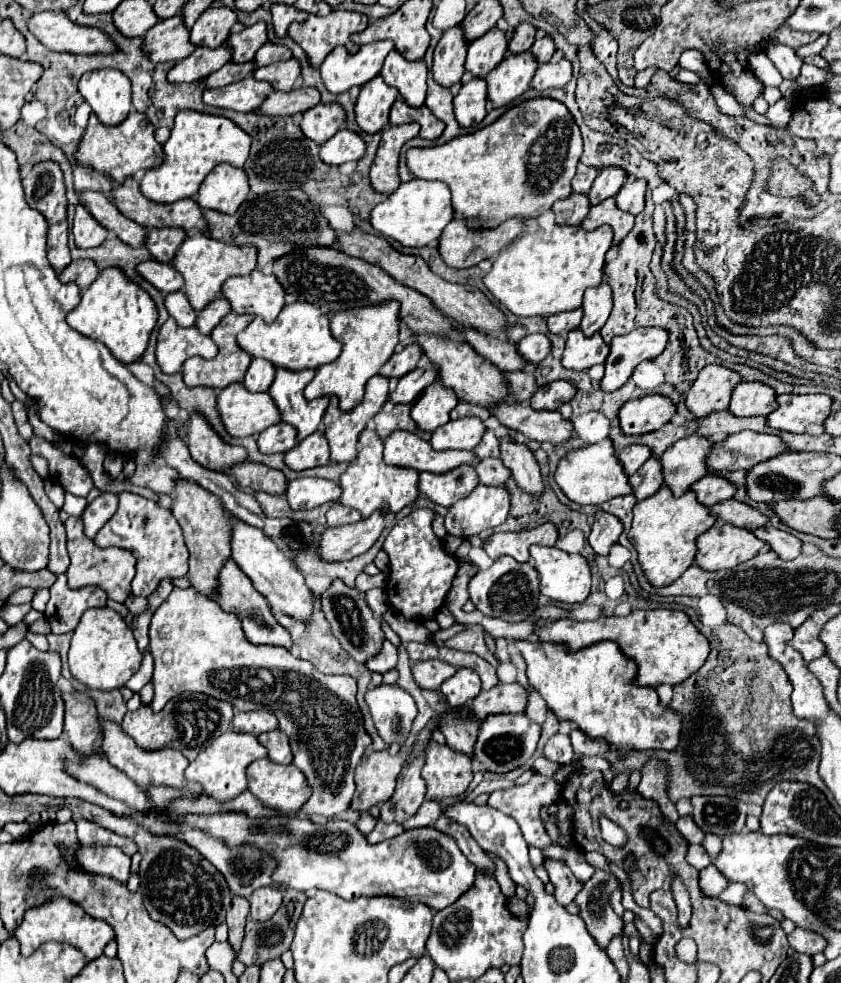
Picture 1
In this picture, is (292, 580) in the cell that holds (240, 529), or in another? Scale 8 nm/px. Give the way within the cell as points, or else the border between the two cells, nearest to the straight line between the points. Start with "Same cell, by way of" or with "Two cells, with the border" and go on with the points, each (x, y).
Same cell, by way of (258, 562)

